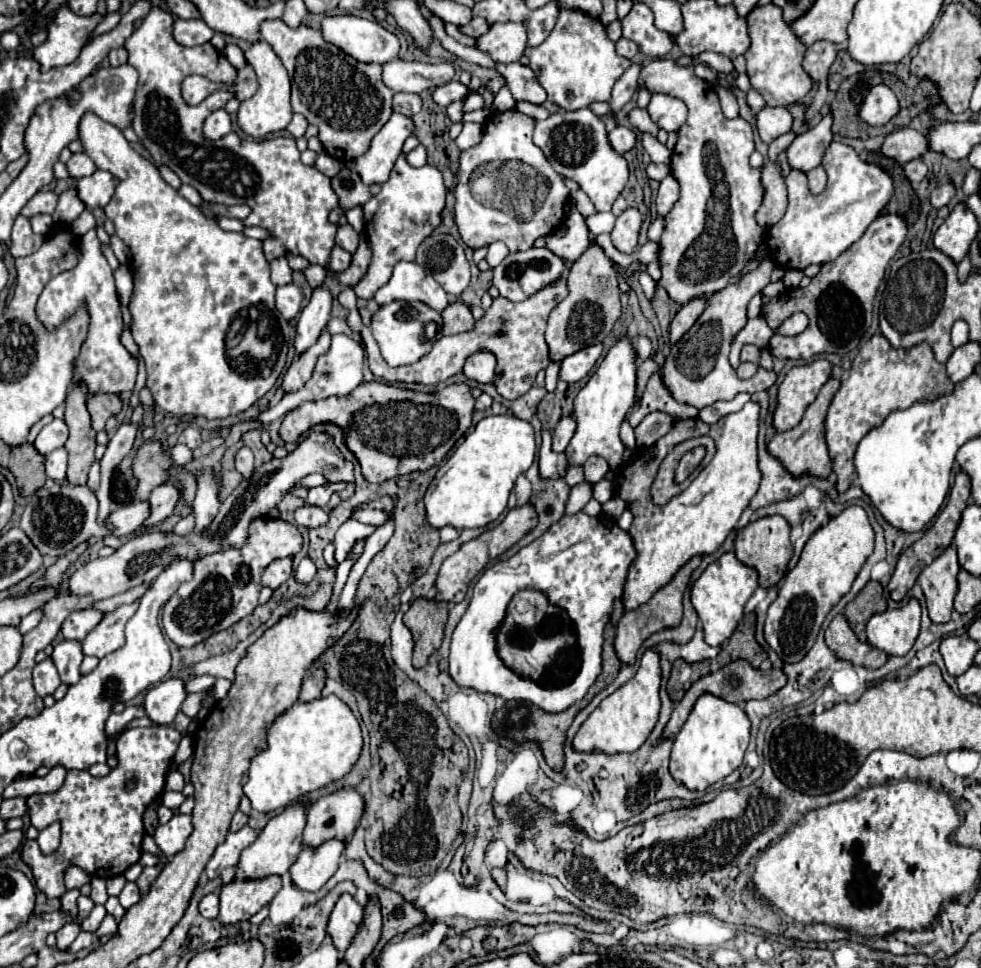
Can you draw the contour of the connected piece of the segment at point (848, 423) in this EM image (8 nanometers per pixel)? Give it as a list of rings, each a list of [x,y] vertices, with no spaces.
[[[876,333],[856,355],[850,377],[842,381],[836,391],[826,417],[826,441],[828,451],[834,461],[834,471],[838,475],[838,491],[846,491],[856,479],[854,453],[860,439],[876,425],[880,425],[886,415],[894,409],[906,409],[914,401],[930,401],[938,395],[950,393],[954,383],[946,375],[946,365],[934,357],[932,347],[922,341],[910,349],[894,349],[882,333]]]

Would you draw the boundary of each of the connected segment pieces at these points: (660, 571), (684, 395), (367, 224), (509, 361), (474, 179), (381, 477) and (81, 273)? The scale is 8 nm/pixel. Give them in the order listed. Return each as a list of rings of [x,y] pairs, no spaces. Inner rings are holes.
[[[748,401],[738,413],[730,413],[714,425],[706,425],[698,417],[676,421],[670,433],[666,433],[654,447],[636,449],[632,461],[622,463],[614,471],[616,493],[628,503],[628,509],[634,515],[630,535],[638,553],[630,565],[624,585],[626,609],[636,609],[638,605],[646,603],[694,555],[714,553],[724,543],[726,535],[736,527],[742,511],[756,495],[762,479],[758,469],[758,421],[760,405],[756,401]],[[700,435],[710,435],[716,441],[718,451],[714,459],[702,469],[694,483],[690,483],[690,487],[676,495],[666,507],[654,505],[650,497],[650,485],[662,463],[662,457],[666,457],[680,441]]]
[[[764,259],[742,281],[714,293],[708,299],[708,307],[698,317],[698,321],[684,333],[684,337],[676,345],[672,345],[662,367],[662,381],[678,403],[688,403],[702,409],[720,399],[734,399],[742,391],[746,393],[766,391],[776,383],[776,373],[766,369],[758,369],[758,373],[750,379],[740,379],[728,361],[732,337],[736,335],[738,329],[746,325],[746,305],[756,293],[760,293],[770,283],[772,269],[774,269],[772,259]]]
[[[400,155],[392,175],[386,183],[382,183],[382,191],[374,197],[370,197],[370,201],[364,203],[364,229],[366,229],[366,237],[370,241],[370,249],[372,249],[372,261],[368,265],[366,275],[362,277],[362,281],[354,287],[356,295],[360,299],[372,299],[376,289],[380,289],[392,275],[392,269],[398,261],[414,261],[416,259],[416,249],[418,245],[432,235],[432,231],[440,225],[442,221],[442,209],[444,209],[444,201],[446,201],[446,187],[442,181],[442,173],[436,167],[422,167],[422,169],[414,169],[408,161],[406,155]]]
[[[566,273],[552,285],[540,289],[538,293],[534,293],[532,297],[528,297],[526,301],[514,303],[506,297],[498,297],[494,299],[492,307],[486,311],[486,315],[476,321],[472,331],[464,331],[458,335],[450,335],[450,337],[440,337],[436,339],[432,351],[428,355],[424,355],[422,359],[418,359],[412,365],[404,365],[404,367],[388,367],[388,363],[382,359],[380,351],[378,351],[378,343],[372,337],[372,331],[362,323],[360,313],[356,309],[356,297],[350,291],[342,291],[338,295],[338,299],[346,305],[346,309],[350,309],[348,315],[348,325],[354,333],[358,333],[364,341],[364,349],[368,355],[368,363],[370,363],[370,371],[374,373],[376,379],[384,379],[384,381],[404,381],[404,383],[422,383],[422,385],[436,385],[440,381],[446,381],[448,377],[456,375],[462,371],[466,357],[470,357],[476,351],[490,351],[496,355],[498,359],[498,369],[500,369],[500,389],[498,393],[506,399],[518,399],[520,395],[524,395],[536,381],[536,373],[540,369],[546,369],[550,363],[550,355],[546,349],[546,339],[544,339],[544,329],[546,329],[546,321],[550,311],[566,297],[568,289],[566,289]]]
[[[518,111],[494,113],[494,117],[490,117],[486,127],[484,127],[482,141],[460,153],[460,169],[458,169],[456,177],[458,177],[458,183],[454,189],[456,225],[458,225],[462,241],[472,249],[488,247],[490,241],[502,239],[502,241],[506,241],[506,247],[510,249],[510,253],[524,251],[524,249],[530,249],[538,237],[550,235],[554,229],[558,229],[564,223],[570,191],[564,185],[564,179],[558,177],[558,173],[554,173],[554,167],[550,165],[550,161],[546,159],[542,149],[538,149],[534,145],[534,141],[532,141],[532,119],[528,115],[522,115]],[[498,199],[530,199],[530,205],[534,205],[532,207],[534,209],[532,219],[522,221],[522,219],[516,219],[514,215],[510,215],[508,211],[498,209]]]
[[[372,381],[358,385],[350,395],[344,397],[302,403],[282,421],[280,437],[286,443],[292,443],[312,425],[336,423],[346,433],[344,441],[358,457],[362,475],[370,483],[382,483],[412,471],[426,471],[440,463],[472,425],[472,411],[474,397],[466,383],[452,383],[436,393],[416,393]]]
[[[90,229],[86,235],[80,237],[80,247],[82,247],[82,259],[78,265],[70,271],[64,271],[56,275],[54,279],[48,281],[44,287],[36,313],[38,319],[48,327],[56,329],[58,325],[64,323],[66,317],[70,317],[82,301],[88,303],[88,313],[90,313],[90,331],[88,339],[82,345],[80,359],[76,361],[76,377],[74,381],[84,381],[88,385],[88,393],[122,393],[122,391],[134,391],[136,383],[136,371],[138,371],[138,361],[130,355],[130,351],[120,343],[122,335],[122,313],[120,313],[120,301],[114,285],[114,271],[110,269],[102,245],[96,237],[96,229]]]

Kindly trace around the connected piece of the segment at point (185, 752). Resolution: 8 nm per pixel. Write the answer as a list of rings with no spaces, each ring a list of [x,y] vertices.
[[[185,735],[182,737],[177,752],[174,756],[174,761],[176,761],[176,765],[180,765],[180,763],[184,763],[188,757],[191,757],[194,752],[194,741],[189,735]]]

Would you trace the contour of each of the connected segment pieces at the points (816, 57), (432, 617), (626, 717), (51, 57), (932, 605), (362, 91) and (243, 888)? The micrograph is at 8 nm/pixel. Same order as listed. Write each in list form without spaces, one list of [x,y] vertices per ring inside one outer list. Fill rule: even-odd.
[[[816,41],[814,45],[810,45],[806,49],[802,67],[814,79],[816,89],[818,89],[814,101],[810,103],[810,109],[806,111],[806,121],[810,121],[820,111],[820,107],[828,101],[828,71],[836,59],[838,49],[840,47],[836,43],[830,43],[830,41]]]
[[[416,599],[404,615],[406,627],[414,635],[414,667],[426,665],[428,657],[440,647],[444,625],[448,619],[448,603],[434,599]]]
[[[646,649],[642,663],[636,671],[636,675],[618,687],[612,695],[608,695],[582,723],[574,737],[574,749],[576,751],[594,751],[600,749],[604,753],[622,753],[622,751],[636,751],[650,735],[658,721],[658,709],[660,709],[660,681],[662,681],[662,669],[660,669],[660,653],[656,649]]]
[[[60,7],[56,19],[48,25],[48,43],[34,49],[34,59],[42,65],[42,71],[74,63],[102,19],[100,13],[84,17],[72,13],[70,7]]]
[[[950,545],[936,561],[926,565],[926,569],[922,569],[918,577],[918,583],[926,597],[928,615],[934,623],[950,621],[952,601],[958,591],[958,581],[956,581],[958,571],[960,571],[958,553],[954,545]]]
[[[280,19],[264,21],[260,35],[272,45],[288,69],[292,81],[292,109],[294,113],[302,113],[308,123],[320,129],[318,139],[324,151],[342,163],[366,153],[372,137],[392,115],[394,91],[384,85],[382,67],[356,61],[332,43],[324,41],[320,29],[312,29],[308,25],[290,29]]]
[[[268,875],[262,879],[232,879],[222,885],[218,921],[228,925],[250,919],[268,901],[272,901],[280,887],[282,881],[278,875]]]

